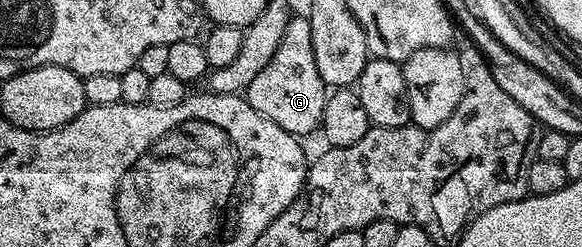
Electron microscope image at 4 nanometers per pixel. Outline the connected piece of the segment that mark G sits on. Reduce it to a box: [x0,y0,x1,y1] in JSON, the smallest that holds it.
[244,17,327,137]

